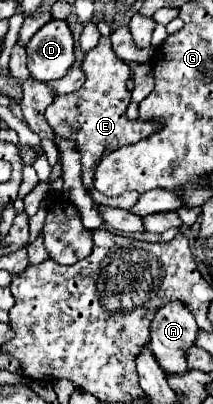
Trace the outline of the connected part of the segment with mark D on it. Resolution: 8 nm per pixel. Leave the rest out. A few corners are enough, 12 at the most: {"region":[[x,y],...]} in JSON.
{"region":[[50,20],[26,44],[40,82],[62,78],[76,62],[64,20]]}

